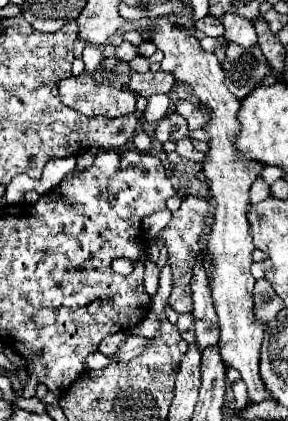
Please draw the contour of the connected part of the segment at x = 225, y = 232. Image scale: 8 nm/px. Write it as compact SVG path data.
M168 17L158 19L158 25L152 31L154 31L156 47L164 53L162 71L172 73L176 81L184 83L190 89L192 97L198 103L210 109L210 121L204 125L204 131L210 133L210 141L208 141L210 149L202 165L206 177L210 179L210 191L216 205L214 223L208 239L208 265L210 265L210 289L220 323L218 347L224 365L240 371L248 387L250 399L254 399L254 403L260 403L270 399L270 395L266 395L262 381L258 381L258 351L260 351L264 327L254 323L252 291L256 279L250 273L254 243L248 223L248 203L250 203L248 189L264 167L262 163L250 163L248 159L242 159L242 155L238 155L238 149L234 147L234 135L238 133L236 115L240 111L240 101L228 91L224 83L224 71L216 55L204 51L198 39L184 33L184 29L172 25Z

